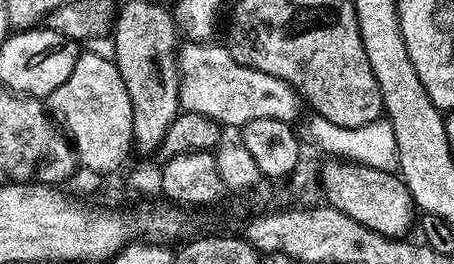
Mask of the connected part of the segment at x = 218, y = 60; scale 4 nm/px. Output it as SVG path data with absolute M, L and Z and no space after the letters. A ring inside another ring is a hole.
M185 41L180 59L180 109L190 114L201 114L219 122L221 127L242 128L252 120L282 120L295 123L300 114L302 99L296 89L278 76L258 72L238 64L230 56L227 45L210 46L207 41Z

